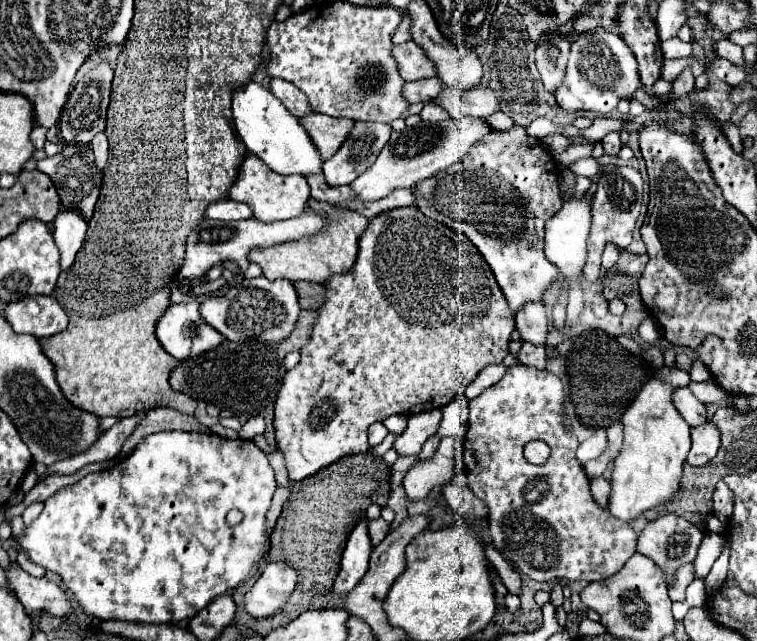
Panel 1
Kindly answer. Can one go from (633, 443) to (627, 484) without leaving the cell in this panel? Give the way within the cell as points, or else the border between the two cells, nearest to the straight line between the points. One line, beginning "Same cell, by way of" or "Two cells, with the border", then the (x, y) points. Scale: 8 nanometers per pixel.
Same cell, by way of (632, 485)

